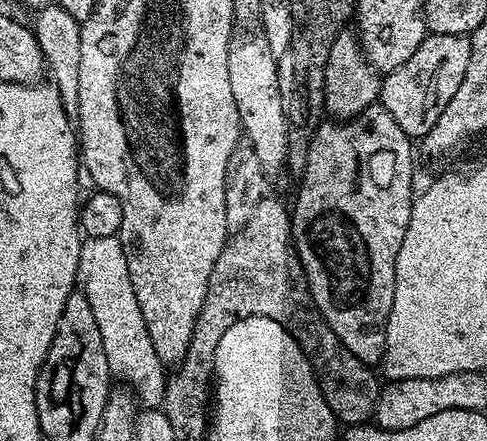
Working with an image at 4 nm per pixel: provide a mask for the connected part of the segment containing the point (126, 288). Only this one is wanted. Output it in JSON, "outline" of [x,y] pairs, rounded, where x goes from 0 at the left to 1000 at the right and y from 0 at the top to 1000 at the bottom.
{"outline":[[[191,537],[172,540],[162,553],[162,599],[158,601],[158,651],[170,662],[170,671],[183,683],[183,701],[191,701],[191,719],[199,726],[199,746],[207,746],[207,776],[216,782],[216,810],[224,819],[224,837],[246,871],[259,873],[273,889],[279,907],[296,925],[326,927],[335,921],[335,882],[343,875],[343,850],[339,848],[339,828],[322,810],[322,791],[314,791],[314,771],[306,764],[306,746],[298,746],[298,719],[290,719],[290,692],[281,692],[281,664],[273,664],[273,637],[265,637],[265,601],[257,592],[257,565],[240,537]]]}

